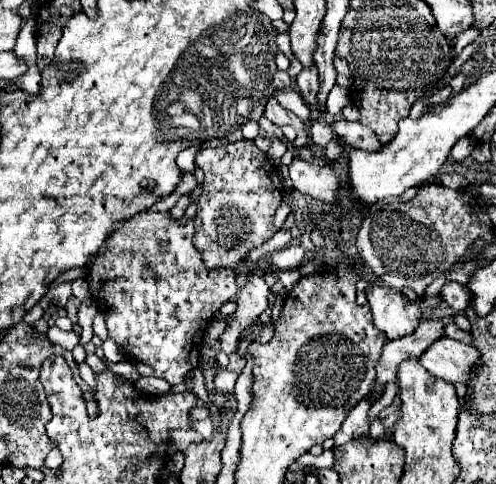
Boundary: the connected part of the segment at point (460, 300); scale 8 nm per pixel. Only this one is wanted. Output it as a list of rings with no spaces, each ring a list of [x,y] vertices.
[[[445,282],[441,288],[441,296],[453,310],[463,312],[469,306],[469,300],[473,294],[459,282]]]

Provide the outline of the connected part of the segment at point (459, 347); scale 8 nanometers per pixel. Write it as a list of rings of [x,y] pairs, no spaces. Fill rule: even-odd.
[[[445,336],[433,342],[433,346],[419,356],[419,362],[437,378],[467,384],[473,368],[479,362],[479,352],[471,344],[463,344]]]

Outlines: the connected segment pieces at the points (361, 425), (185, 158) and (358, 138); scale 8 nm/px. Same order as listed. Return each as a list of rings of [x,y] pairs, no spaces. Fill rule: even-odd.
[[[369,394],[349,412],[349,416],[345,418],[345,422],[341,424],[341,430],[333,436],[335,438],[335,446],[343,446],[345,442],[349,442],[353,436],[367,436],[369,434],[369,410],[373,406],[373,398],[369,398]]]
[[[185,148],[179,156],[177,156],[177,166],[181,168],[181,172],[189,172],[189,174],[195,174],[195,152],[199,148]]]
[[[333,120],[331,122],[333,132],[339,136],[339,140],[347,146],[353,148],[361,148],[361,150],[369,150],[375,152],[381,148],[377,136],[373,130],[361,126],[359,122],[349,122],[349,120]]]

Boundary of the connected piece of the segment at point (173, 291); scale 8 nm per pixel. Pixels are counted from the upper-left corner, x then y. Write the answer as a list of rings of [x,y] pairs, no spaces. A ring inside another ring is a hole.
[[[141,212],[111,236],[107,248],[97,256],[93,268],[87,274],[93,296],[113,308],[113,312],[105,318],[109,338],[117,342],[127,360],[153,366],[155,376],[165,378],[169,384],[181,384],[185,376],[199,366],[203,334],[209,322],[219,312],[219,308],[237,294],[235,270],[205,270],[201,252],[197,252],[191,242],[193,234],[195,228],[191,222],[181,226],[171,220],[169,212]]]

